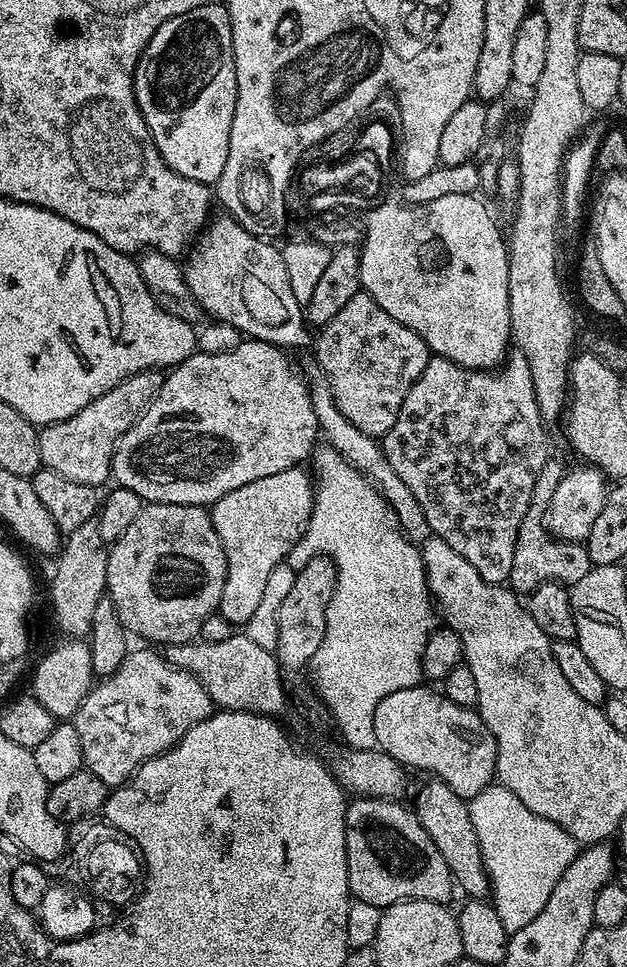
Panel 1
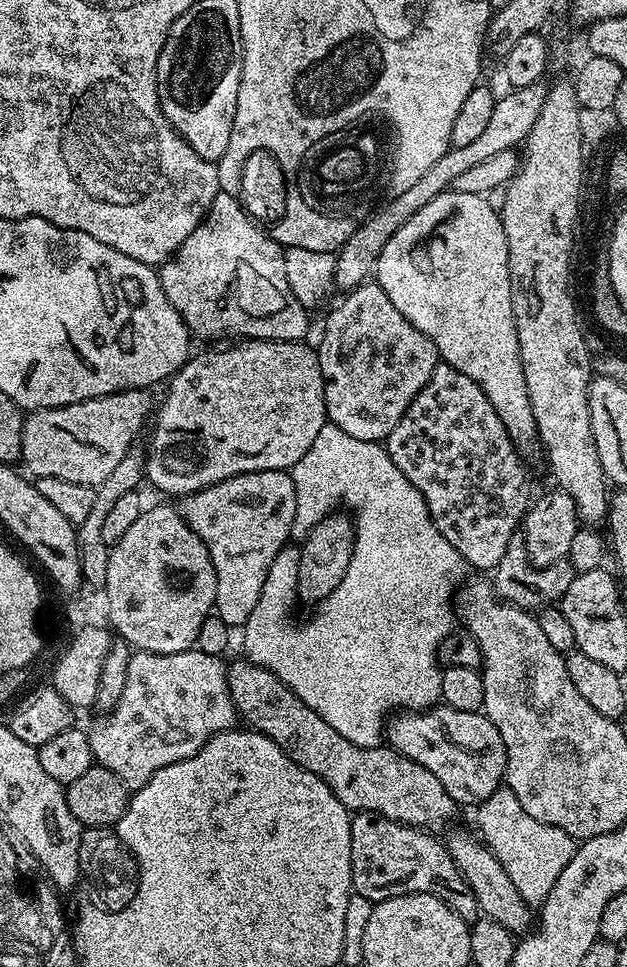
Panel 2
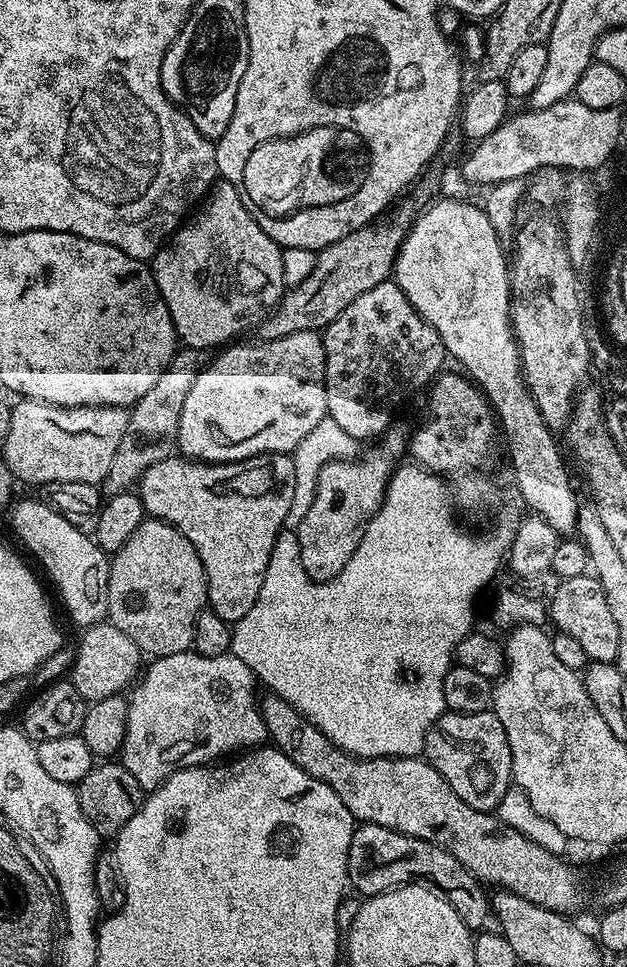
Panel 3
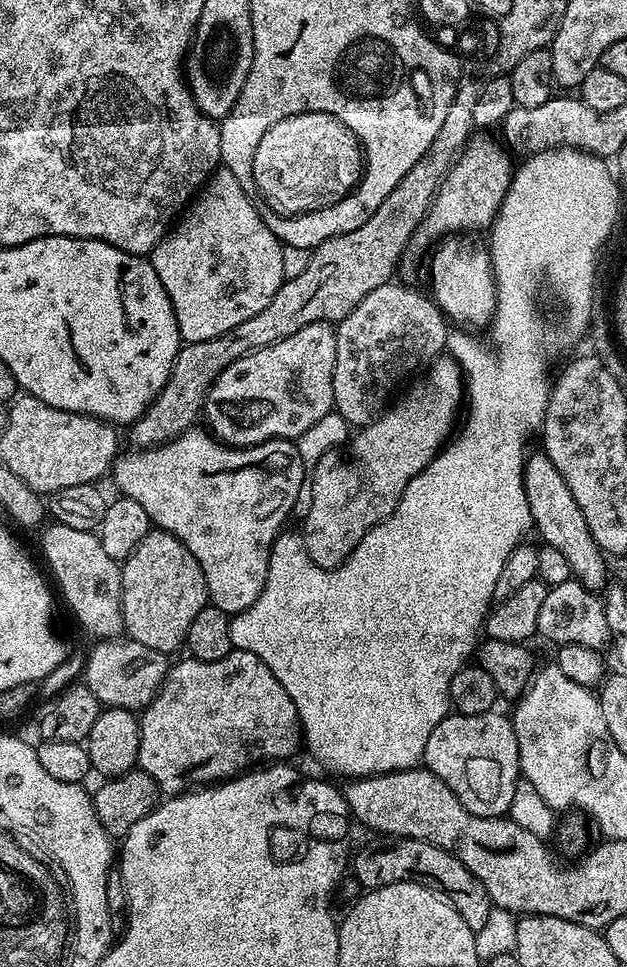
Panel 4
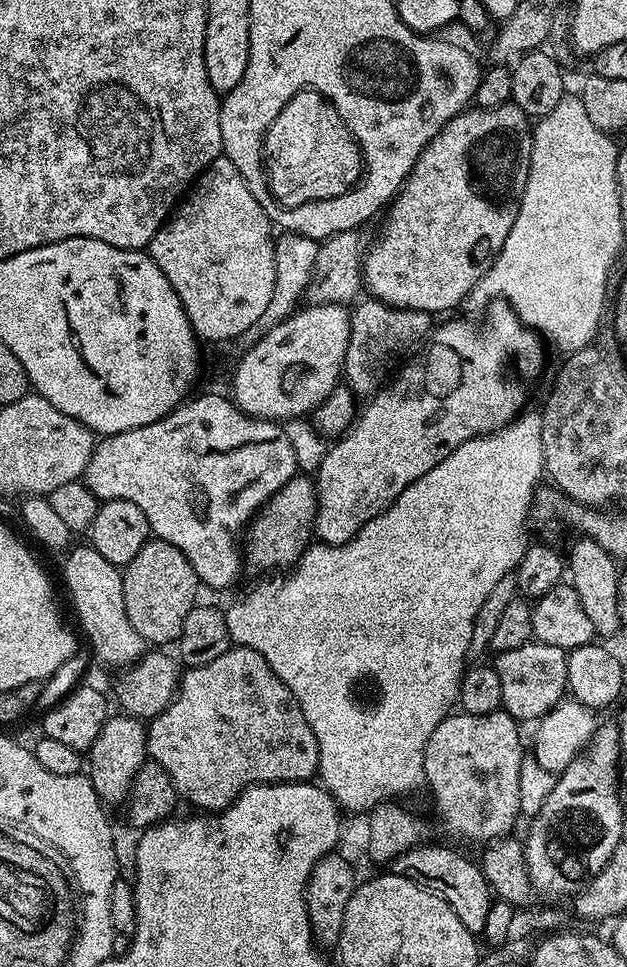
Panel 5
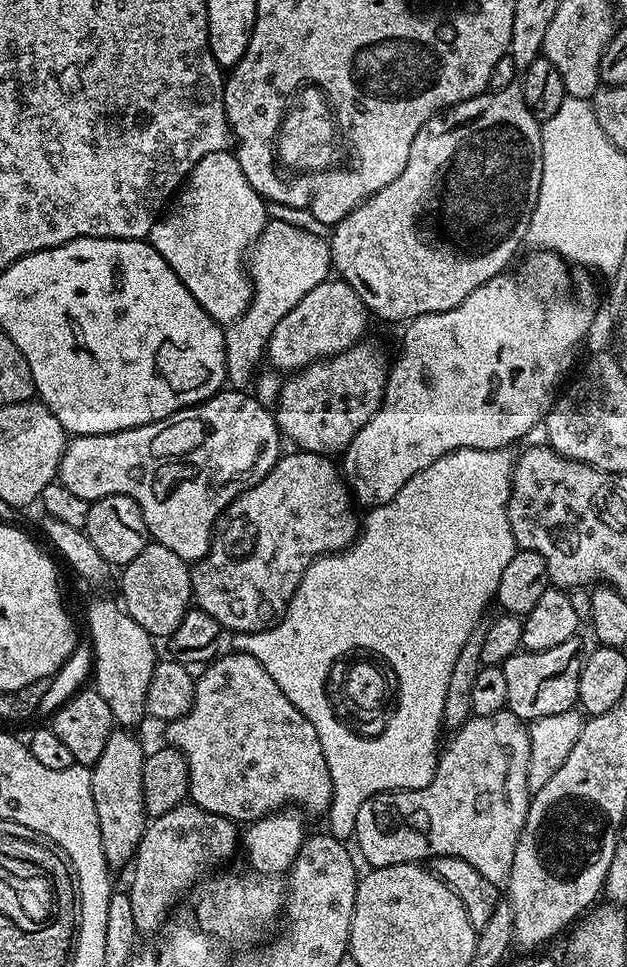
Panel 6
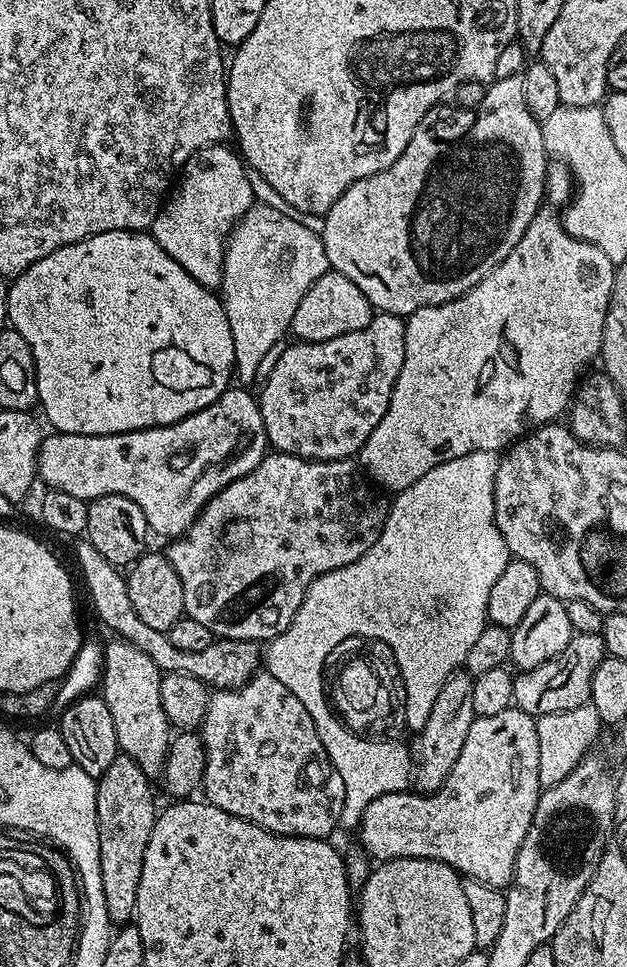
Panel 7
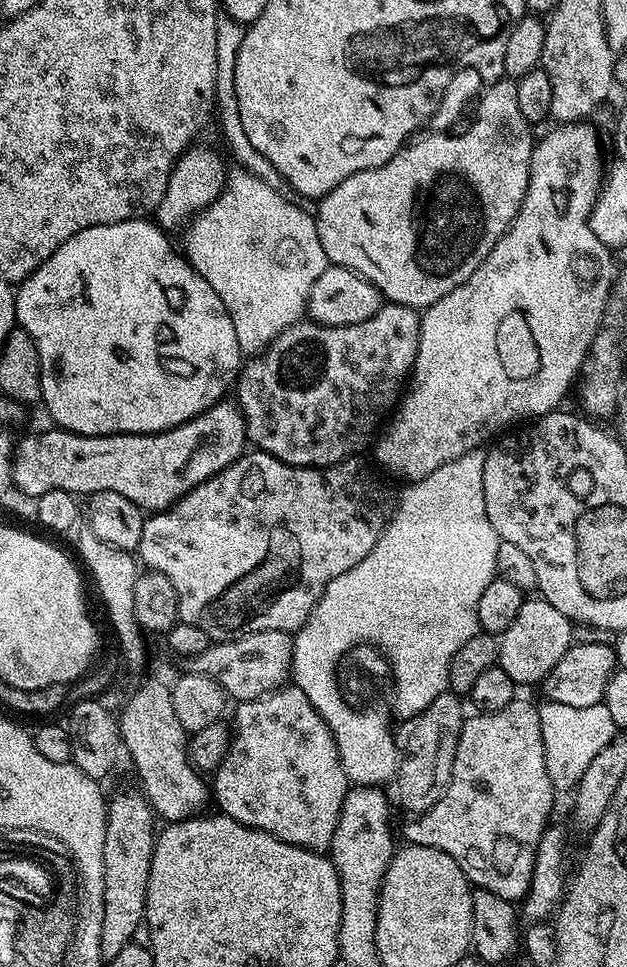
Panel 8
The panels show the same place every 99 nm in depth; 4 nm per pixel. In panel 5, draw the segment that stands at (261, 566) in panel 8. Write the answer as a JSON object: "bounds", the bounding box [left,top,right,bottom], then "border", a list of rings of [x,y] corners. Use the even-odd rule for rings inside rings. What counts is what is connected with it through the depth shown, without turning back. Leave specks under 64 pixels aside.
{"bounds":[242,475,316,574],"border":[[[307,475],[293,476],[282,490],[260,507],[247,525],[248,537],[242,540],[242,564],[252,572],[268,574],[271,568],[291,569],[300,560],[300,555],[314,540],[316,527],[316,486]]]}

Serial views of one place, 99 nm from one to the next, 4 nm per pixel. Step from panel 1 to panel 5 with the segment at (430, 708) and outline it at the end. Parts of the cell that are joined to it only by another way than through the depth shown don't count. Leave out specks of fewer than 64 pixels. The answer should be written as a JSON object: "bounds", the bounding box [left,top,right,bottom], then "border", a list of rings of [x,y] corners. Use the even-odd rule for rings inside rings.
{"bounds":[424,710,526,845],"border":[[[503,710],[490,714],[449,714],[430,734],[424,751],[424,778],[426,788],[436,799],[436,808],[444,819],[444,824],[456,836],[469,840],[472,844],[487,845],[509,835],[516,824],[516,816],[521,815],[518,802],[518,774],[526,755],[520,749],[521,725],[509,712]]]}

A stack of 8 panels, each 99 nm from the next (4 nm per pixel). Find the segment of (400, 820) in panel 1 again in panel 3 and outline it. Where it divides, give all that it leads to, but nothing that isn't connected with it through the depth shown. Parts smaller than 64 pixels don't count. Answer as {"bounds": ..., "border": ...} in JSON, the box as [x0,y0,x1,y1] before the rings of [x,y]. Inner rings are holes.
{"bounds":[348,824,490,929],"border":[[[360,824],[357,827],[350,842],[348,882],[364,898],[407,884],[427,884],[444,896],[450,906],[454,906],[454,910],[458,910],[458,918],[462,918],[468,928],[483,929],[487,925],[484,923],[488,916],[490,920],[490,896],[485,885],[474,874],[470,874],[470,870],[466,870],[466,866],[462,866],[462,862],[458,862],[454,854],[442,850],[436,844],[404,836],[400,832],[391,832],[382,826]]]}

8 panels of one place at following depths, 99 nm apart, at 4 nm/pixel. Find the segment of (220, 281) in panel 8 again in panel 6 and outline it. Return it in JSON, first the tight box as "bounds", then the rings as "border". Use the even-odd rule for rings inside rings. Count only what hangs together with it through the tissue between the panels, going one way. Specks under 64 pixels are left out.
{"bounds":[225,219,331,390],"border":[[[269,219],[262,235],[256,240],[246,261],[249,279],[252,281],[252,301],[240,318],[225,329],[227,383],[236,390],[245,389],[258,364],[263,363],[269,338],[275,326],[314,288],[326,280],[331,273],[331,245],[326,238],[320,238],[284,221]]]}

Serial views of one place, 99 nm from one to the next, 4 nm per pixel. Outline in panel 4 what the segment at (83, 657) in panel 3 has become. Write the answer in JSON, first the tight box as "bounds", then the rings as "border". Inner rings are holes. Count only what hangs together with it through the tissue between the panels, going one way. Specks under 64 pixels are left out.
{"bounds":[82,638,169,710],"border":[[[127,638],[101,640],[93,645],[92,653],[84,664],[82,680],[97,696],[101,705],[133,710],[147,708],[148,703],[160,692],[168,676],[169,657],[158,650],[150,650],[150,646],[142,646],[142,642]]]}

